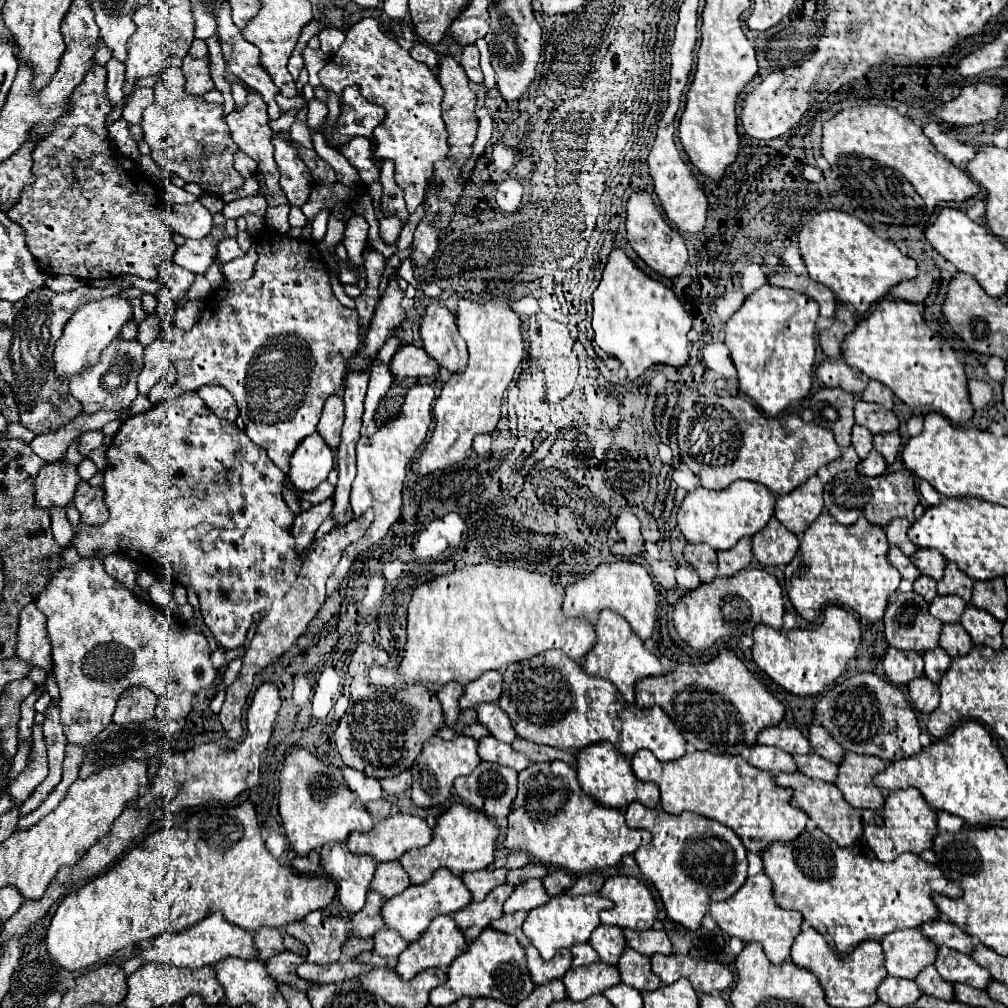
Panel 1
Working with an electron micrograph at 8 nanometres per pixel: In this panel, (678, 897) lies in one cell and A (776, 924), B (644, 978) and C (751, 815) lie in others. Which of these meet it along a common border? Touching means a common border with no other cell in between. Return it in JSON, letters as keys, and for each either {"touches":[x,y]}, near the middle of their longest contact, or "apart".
{"A":{"touches":[727,898]},"B":"apart","C":{"touches":[711,819]}}

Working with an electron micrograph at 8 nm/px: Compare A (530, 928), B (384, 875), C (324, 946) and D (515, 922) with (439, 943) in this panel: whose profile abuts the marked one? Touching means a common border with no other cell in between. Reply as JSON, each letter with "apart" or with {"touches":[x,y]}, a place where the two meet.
{"A":"apart","B":"apart","C":"apart","D":"apart"}

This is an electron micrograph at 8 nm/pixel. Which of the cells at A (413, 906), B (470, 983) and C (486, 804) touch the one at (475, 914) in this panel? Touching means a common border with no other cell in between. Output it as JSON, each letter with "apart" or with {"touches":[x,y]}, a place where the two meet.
{"A":{"touches":[461,908]},"B":{"touches":[479,933]},"C":"apart"}

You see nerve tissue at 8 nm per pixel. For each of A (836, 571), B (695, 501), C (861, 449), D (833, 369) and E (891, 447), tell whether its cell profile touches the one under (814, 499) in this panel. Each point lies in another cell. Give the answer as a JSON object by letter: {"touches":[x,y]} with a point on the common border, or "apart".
{"A":{"touches":[812,521]},"B":{"touches":[774,505]},"C":"apart","D":"apart","E":"apart"}

